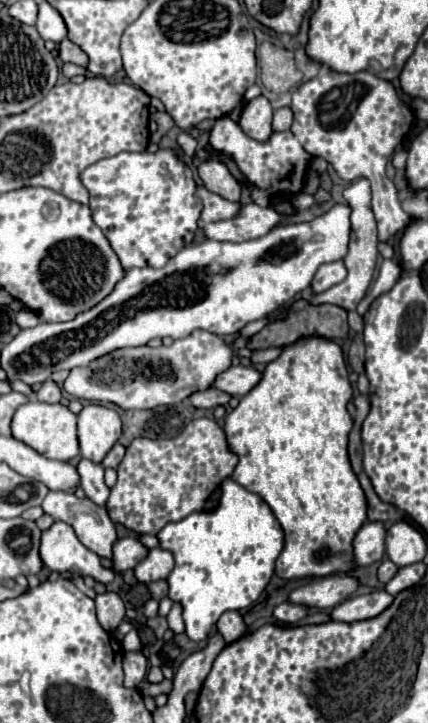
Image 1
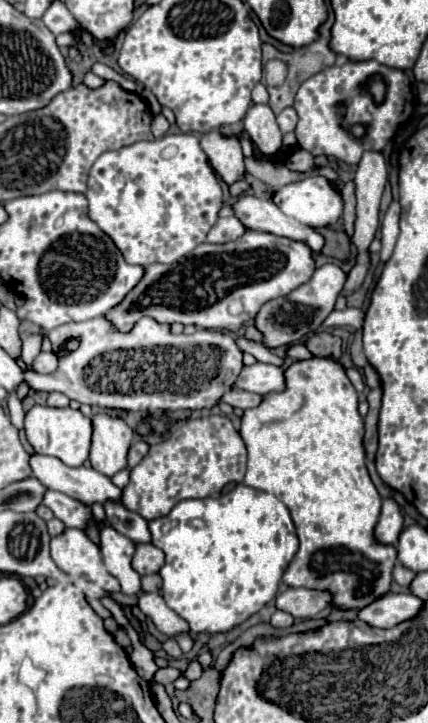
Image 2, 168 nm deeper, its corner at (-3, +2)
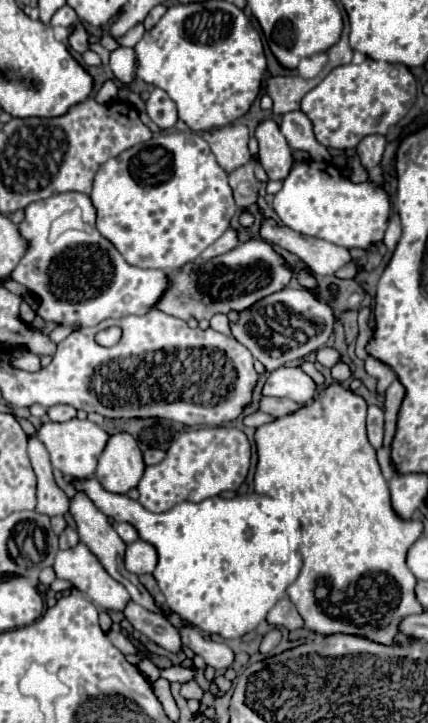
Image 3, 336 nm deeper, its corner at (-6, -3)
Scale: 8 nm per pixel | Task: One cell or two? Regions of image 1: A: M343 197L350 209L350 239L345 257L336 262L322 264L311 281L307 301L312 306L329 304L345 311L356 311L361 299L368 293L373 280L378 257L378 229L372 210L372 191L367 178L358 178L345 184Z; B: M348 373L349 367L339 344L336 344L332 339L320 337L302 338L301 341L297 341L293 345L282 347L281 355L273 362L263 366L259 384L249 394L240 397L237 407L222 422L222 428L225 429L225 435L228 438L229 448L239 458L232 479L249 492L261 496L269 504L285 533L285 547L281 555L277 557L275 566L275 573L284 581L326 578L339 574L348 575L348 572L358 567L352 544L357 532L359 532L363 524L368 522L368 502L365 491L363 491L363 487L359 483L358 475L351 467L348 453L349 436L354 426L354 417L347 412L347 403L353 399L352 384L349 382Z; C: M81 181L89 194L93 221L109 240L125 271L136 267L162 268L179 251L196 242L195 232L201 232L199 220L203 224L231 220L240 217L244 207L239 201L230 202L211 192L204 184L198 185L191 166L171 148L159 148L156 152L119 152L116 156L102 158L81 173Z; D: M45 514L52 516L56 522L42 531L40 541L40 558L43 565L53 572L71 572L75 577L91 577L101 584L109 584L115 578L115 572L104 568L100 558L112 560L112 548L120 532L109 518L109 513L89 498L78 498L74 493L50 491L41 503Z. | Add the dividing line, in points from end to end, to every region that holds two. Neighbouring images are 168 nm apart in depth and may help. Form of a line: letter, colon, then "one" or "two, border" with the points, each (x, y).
A: two, border (342, 260), (345, 269), (344, 278), (324, 291), (311, 295)
B: one
C: two, border (198, 185), (196, 193), (200, 197), (203, 206), (200, 219)
D: two, border (56, 521), (64, 521), (74, 531), (74, 534), (100, 557)

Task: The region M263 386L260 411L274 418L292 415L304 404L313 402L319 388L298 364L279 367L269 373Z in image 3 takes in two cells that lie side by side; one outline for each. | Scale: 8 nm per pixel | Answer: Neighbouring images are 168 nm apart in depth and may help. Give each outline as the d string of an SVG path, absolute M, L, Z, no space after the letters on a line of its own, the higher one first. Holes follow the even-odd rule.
M298 364L279 367L269 373L263 386L264 396L292 399L299 404L309 404L318 395L319 388Z
M263 396L260 402L260 411L271 414L274 418L292 415L302 408L302 404L282 397Z

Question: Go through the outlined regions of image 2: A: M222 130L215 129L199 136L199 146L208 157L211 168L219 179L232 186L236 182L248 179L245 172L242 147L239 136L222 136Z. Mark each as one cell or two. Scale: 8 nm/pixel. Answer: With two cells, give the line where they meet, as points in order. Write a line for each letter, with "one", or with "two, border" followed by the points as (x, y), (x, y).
A: one

